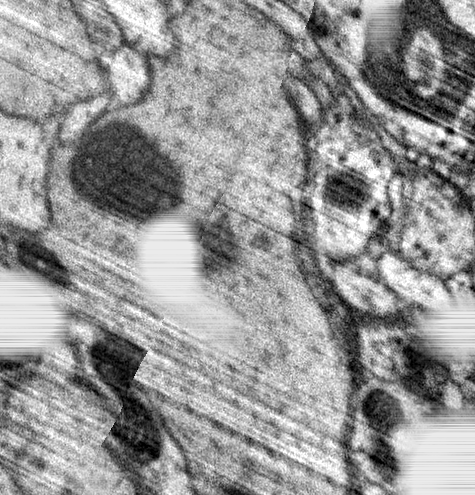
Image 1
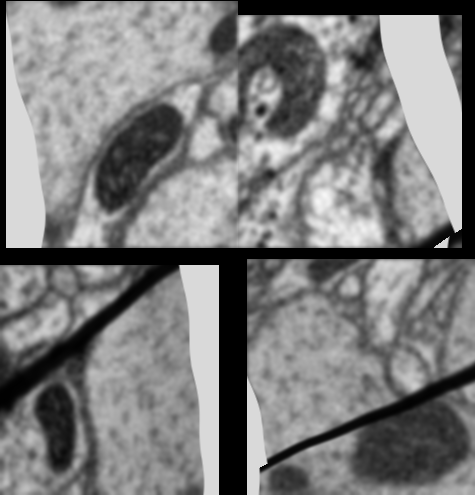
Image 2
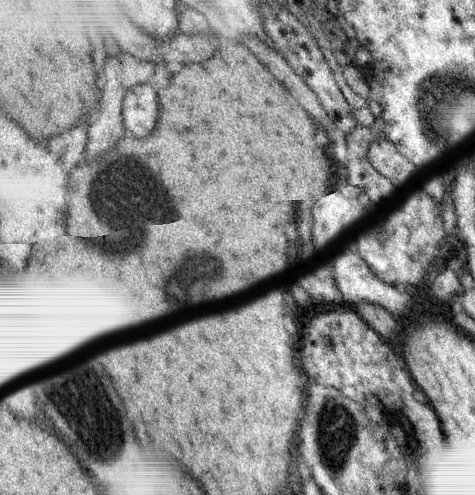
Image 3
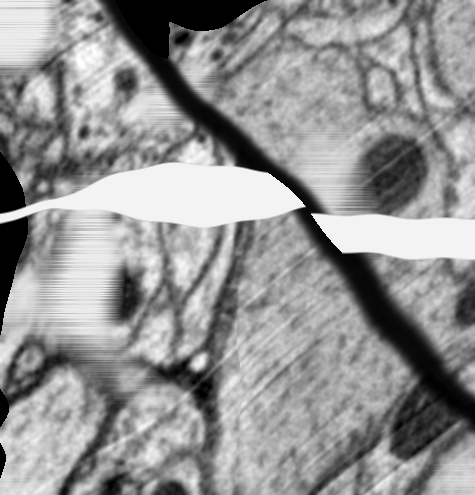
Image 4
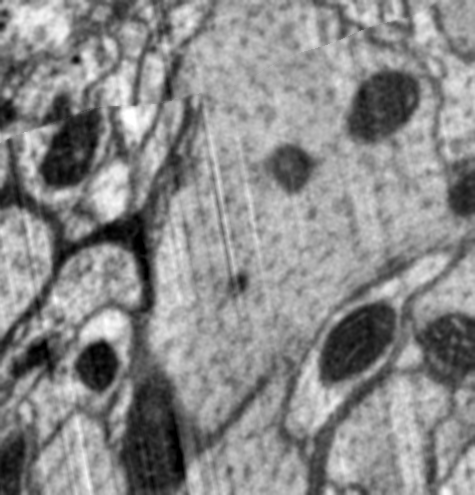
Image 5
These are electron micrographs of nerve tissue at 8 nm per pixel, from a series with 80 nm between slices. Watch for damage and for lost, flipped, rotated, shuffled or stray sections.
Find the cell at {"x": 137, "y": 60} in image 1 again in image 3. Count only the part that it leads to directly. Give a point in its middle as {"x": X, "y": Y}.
{"x": 140, "y": 105}

